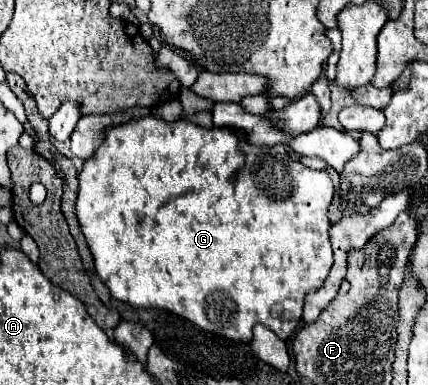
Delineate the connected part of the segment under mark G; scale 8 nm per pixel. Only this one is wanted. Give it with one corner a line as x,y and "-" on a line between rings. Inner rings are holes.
143,117
139,121
129,121
125,125
109,127
103,145
95,151
93,159
87,159
83,165
83,171
79,173
79,195
77,195
77,219
81,223
81,231
87,239
87,245
93,253
95,261
95,271
101,277
101,281
109,287
111,297
123,303
129,303
131,307
143,309
143,307
153,307
153,309
165,309
171,311
203,331
233,339
233,341
243,341
249,343
253,337
253,325
263,323
269,327
277,337
287,339
295,331
305,295
317,291
325,277
329,275
329,269
333,265
333,251
329,243
329,219
327,219
327,207
333,201
333,181
325,171
313,171
299,161
295,161
283,145
259,145
253,147
245,141
245,135
233,127
197,127
191,121
175,121
167,123
157,117

